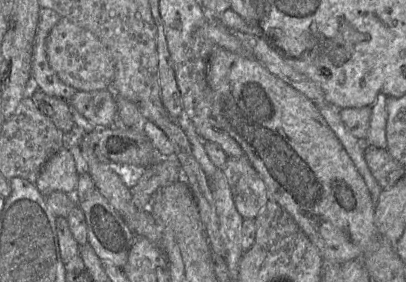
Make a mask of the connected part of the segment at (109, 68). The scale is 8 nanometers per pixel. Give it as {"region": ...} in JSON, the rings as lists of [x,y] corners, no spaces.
{"region":[[[62,17],[51,29],[46,40],[46,54],[51,68],[61,81],[77,91],[111,89],[116,73],[116,60],[111,50],[92,32],[67,18]]]}

